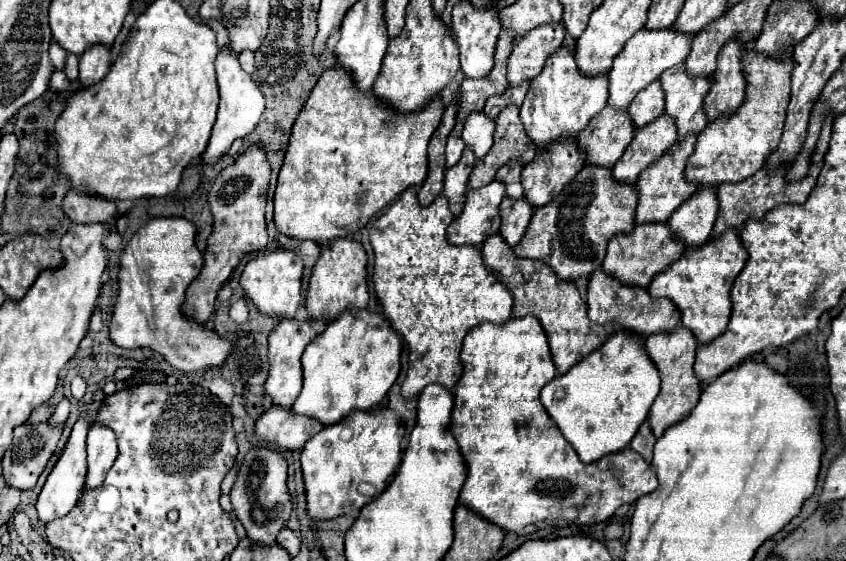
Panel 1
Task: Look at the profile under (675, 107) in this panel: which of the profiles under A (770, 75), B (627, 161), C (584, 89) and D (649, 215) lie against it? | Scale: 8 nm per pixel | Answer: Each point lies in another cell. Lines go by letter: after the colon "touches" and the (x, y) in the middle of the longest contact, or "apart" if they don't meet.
A: touches (703, 129)
B: touches (675, 123)
C: apart
D: touches (688, 135)

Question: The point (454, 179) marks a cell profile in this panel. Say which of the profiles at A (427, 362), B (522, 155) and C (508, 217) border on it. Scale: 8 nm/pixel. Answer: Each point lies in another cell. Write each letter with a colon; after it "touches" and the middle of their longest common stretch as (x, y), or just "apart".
A: touches (448, 205)
B: touches (470, 174)
C: apart

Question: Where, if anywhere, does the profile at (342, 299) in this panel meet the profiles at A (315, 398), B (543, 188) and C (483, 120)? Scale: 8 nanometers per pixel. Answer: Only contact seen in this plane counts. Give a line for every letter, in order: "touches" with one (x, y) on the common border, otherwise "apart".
A: touches (347, 309)
B: apart
C: apart

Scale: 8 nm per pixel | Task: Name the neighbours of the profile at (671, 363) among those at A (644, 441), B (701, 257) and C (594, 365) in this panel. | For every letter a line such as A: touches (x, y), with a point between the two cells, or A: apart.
A: touches (651, 429)
B: touches (691, 331)
C: touches (659, 376)

